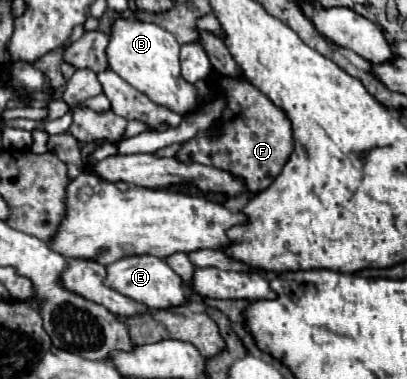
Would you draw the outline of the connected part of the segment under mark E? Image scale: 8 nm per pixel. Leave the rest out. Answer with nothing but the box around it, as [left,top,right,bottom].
[106,256,188,310]

